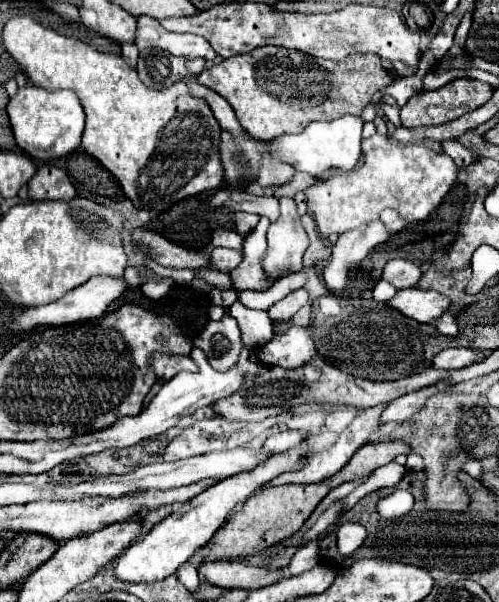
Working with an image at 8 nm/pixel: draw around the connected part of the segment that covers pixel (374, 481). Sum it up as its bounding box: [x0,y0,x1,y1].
[341,461,405,511]

